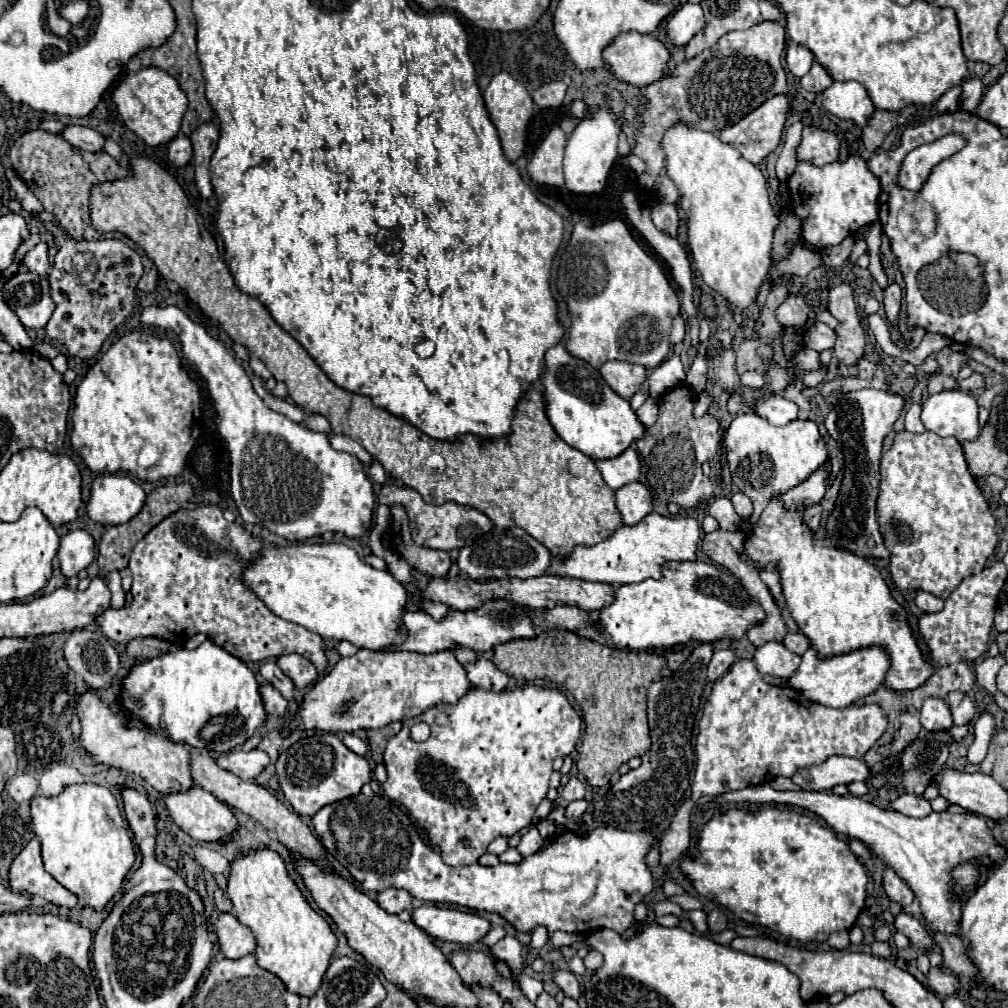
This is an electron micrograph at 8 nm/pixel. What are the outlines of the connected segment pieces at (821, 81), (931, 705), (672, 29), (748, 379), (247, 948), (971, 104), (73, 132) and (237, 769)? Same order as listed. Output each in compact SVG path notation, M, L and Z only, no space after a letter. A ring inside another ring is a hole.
M814 61L812 69L800 79L800 85L806 89L806 91L812 91L812 93L822 93L824 89L828 89L832 85L832 77L826 73L826 69Z
M930 697L920 709L920 723L926 731L940 731L952 727L952 713L944 699Z
M684 3L666 19L666 45L686 47L688 41L704 27L704 15L700 5Z
M750 371L750 373L744 373L740 379L742 379L742 385L746 385L746 387L752 387L754 391L762 389L762 387L764 387L764 383L766 383L764 375L762 375L762 373L754 373L754 371Z
M222 913L218 923L216 923L216 935L218 935L218 945L220 953L226 959L240 959L256 949L254 935L248 927L244 927L234 915Z
M968 79L964 83L964 89L962 89L962 95L966 97L964 105L962 105L964 111L970 111L970 113L976 111L978 103L980 103L980 97L982 97L982 89L984 89L984 85L982 85L980 79Z
M70 125L70 127L64 129L62 137L70 145L74 145L78 149L84 149L84 151L102 151L102 147L104 147L104 137L98 131L90 129L90 127Z
M236 749L230 753L222 753L216 763L222 769L238 775L240 779L256 779L268 767L268 761L270 757L260 749L252 749L248 753Z

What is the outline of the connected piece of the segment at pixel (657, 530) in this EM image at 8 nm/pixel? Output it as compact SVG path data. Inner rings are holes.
M658 513L646 515L640 525L622 525L612 537L592 547L576 547L566 559L552 557L548 573L562 577L576 577L586 581L600 581L610 585L630 585L648 577L660 577L660 569L668 561L694 561L702 529L692 517L662 517Z

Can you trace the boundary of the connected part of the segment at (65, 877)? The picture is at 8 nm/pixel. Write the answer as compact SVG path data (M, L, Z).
M70 785L58 797L34 797L30 803L32 809L32 829L42 843L42 859L46 871L70 893L74 893L86 907L100 913L106 903L118 895L126 875L134 867L136 853L132 845L132 833L128 821L118 809L116 797L110 789L100 785Z

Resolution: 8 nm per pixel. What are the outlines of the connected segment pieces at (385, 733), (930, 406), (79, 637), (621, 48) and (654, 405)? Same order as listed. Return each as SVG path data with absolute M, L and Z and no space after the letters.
M386 725L382 729L368 729L366 735L368 735L368 745L370 745L370 759L378 765L382 763L382 753L384 753L384 747L388 743L388 739L392 735L396 735L400 731L400 725Z
M960 389L940 391L922 403L922 423L940 437L952 435L960 443L976 441L980 435L978 401Z
M74 629L70 633L64 643L64 657L68 667L94 689L106 687L120 669L120 659L112 643L86 629Z
M630 31L630 33L620 33L610 45L606 45L602 51L602 57L604 57L606 69L614 75L614 79L636 85L636 87L646 87L652 81L658 81L660 77L666 75L670 51L662 41L654 39L652 35L642 35L642 33Z
M648 397L648 399L644 401L644 405L636 411L636 415L638 415L638 419L640 419L646 427L652 427L652 425L656 423L656 419L658 419L658 401L652 399L652 397Z

